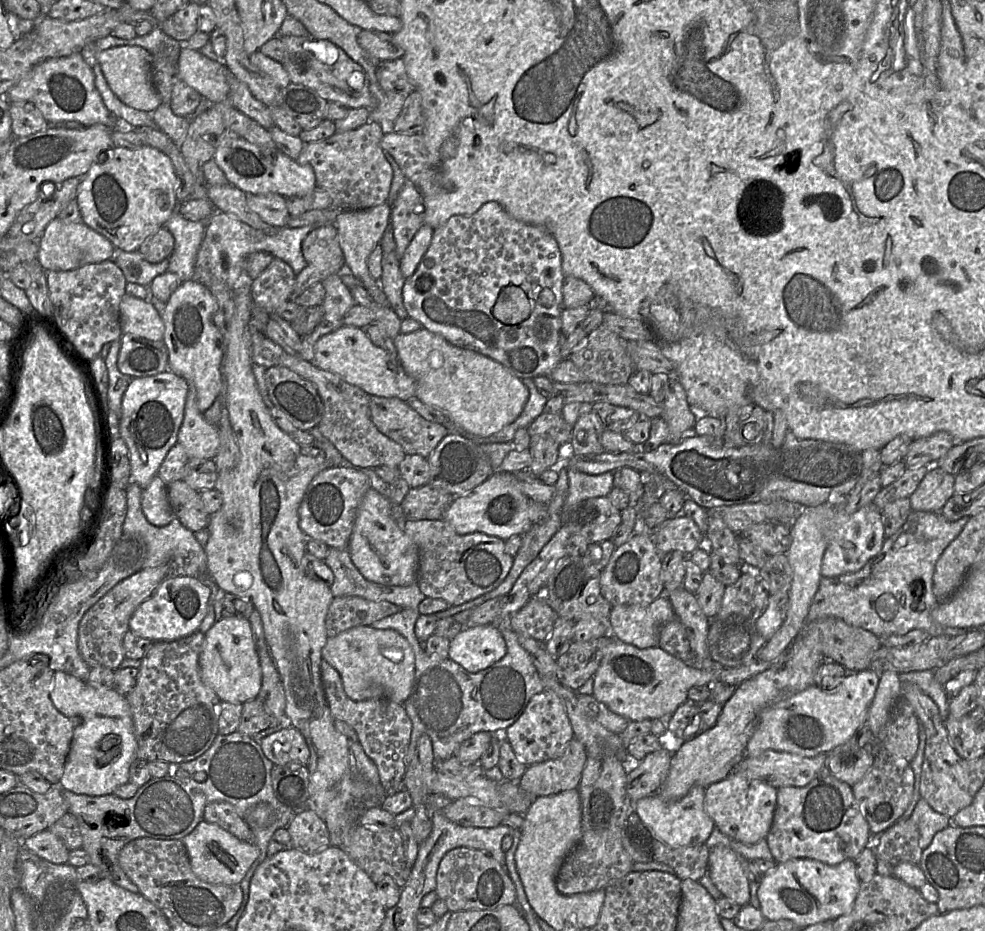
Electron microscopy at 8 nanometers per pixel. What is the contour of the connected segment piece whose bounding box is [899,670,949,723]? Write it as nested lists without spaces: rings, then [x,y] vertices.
[[[920,670],[908,673],[899,673],[901,683],[914,683],[928,695],[939,708],[939,713],[945,723],[949,715],[949,695],[934,677],[933,670]]]

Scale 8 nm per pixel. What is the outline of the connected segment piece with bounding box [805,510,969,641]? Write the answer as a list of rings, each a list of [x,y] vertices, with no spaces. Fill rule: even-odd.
[[[912,510],[904,525],[891,537],[885,538],[879,553],[859,571],[836,577],[822,576],[805,625],[835,617],[872,632],[880,641],[891,635],[904,635],[913,629],[922,629],[930,637],[966,633],[965,629],[937,623],[931,612],[939,603],[933,593],[935,564],[968,520],[969,517],[965,516],[949,521],[941,512]]]

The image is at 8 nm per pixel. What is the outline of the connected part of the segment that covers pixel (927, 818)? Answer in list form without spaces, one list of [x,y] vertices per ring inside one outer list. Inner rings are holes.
[[[920,799],[910,819],[917,826],[920,839],[919,845],[923,851],[931,844],[938,831],[952,825],[952,818],[932,809],[925,799]]]

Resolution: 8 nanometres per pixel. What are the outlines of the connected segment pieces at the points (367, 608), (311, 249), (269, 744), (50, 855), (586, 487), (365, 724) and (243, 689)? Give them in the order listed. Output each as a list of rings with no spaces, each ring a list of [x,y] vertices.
[[[335,597],[327,611],[325,628],[328,638],[358,626],[371,626],[374,622],[399,612],[400,607],[390,602],[372,602],[359,597]]]
[[[334,224],[311,231],[302,242],[302,253],[306,266],[296,276],[290,299],[294,301],[313,284],[345,271],[345,259]]]
[[[284,724],[280,731],[263,738],[260,746],[273,765],[308,766],[310,758],[308,745],[301,732],[291,725]]]
[[[49,830],[41,831],[24,840],[25,847],[34,855],[55,864],[66,864],[69,849],[64,842]]]
[[[567,468],[568,494],[562,512],[570,512],[583,500],[606,497],[614,487],[614,471],[601,474],[587,474]]]
[[[321,660],[321,679],[325,698],[334,720],[341,720],[353,728],[366,755],[377,766],[379,780],[385,791],[395,793],[403,789],[403,779],[406,773],[404,757],[407,753],[412,724],[403,704],[398,704],[385,698],[353,701],[345,694],[340,674]]]
[[[233,615],[215,622],[205,633],[198,663],[202,682],[216,693],[221,702],[243,705],[258,696],[262,671],[248,618]]]

